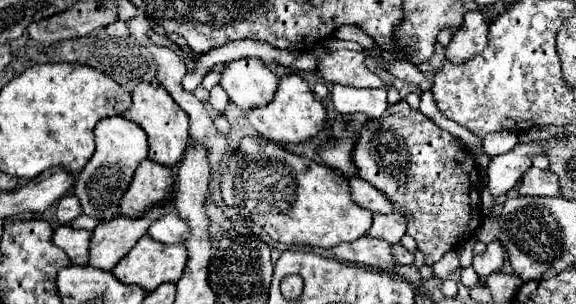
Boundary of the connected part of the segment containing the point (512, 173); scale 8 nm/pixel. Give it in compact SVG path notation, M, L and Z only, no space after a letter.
M539 142L517 144L513 150L491 158L487 168L487 188L497 198L507 194L523 176L523 172L531 166L531 158L541 154Z

